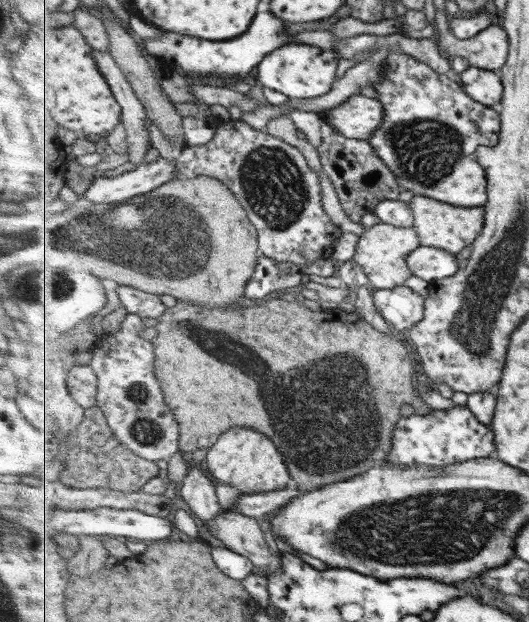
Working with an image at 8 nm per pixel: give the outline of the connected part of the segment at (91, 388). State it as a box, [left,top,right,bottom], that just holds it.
[68,366,98,409]

